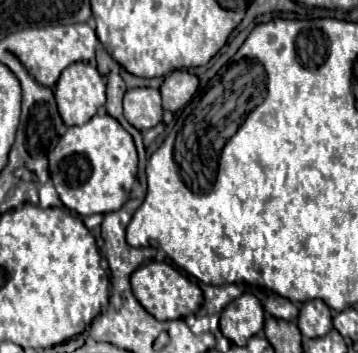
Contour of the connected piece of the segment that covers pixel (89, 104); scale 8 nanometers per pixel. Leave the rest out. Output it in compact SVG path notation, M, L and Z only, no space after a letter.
M70 64L56 82L56 104L66 126L86 124L106 102L106 82L100 72L86 64Z

